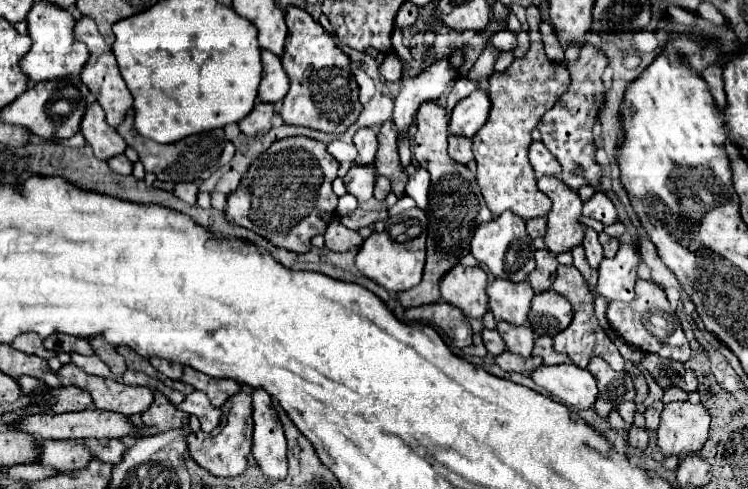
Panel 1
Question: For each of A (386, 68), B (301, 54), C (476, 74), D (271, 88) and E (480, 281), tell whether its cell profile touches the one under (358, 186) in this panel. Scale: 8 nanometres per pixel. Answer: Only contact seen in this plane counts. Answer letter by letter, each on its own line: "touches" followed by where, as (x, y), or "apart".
A: apart
B: apart
C: apart
D: apart
E: apart

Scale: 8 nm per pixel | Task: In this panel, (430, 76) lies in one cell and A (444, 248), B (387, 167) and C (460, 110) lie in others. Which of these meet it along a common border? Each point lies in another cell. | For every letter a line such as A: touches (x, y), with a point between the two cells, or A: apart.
A: touches (420, 104)
B: touches (397, 132)
C: apart

